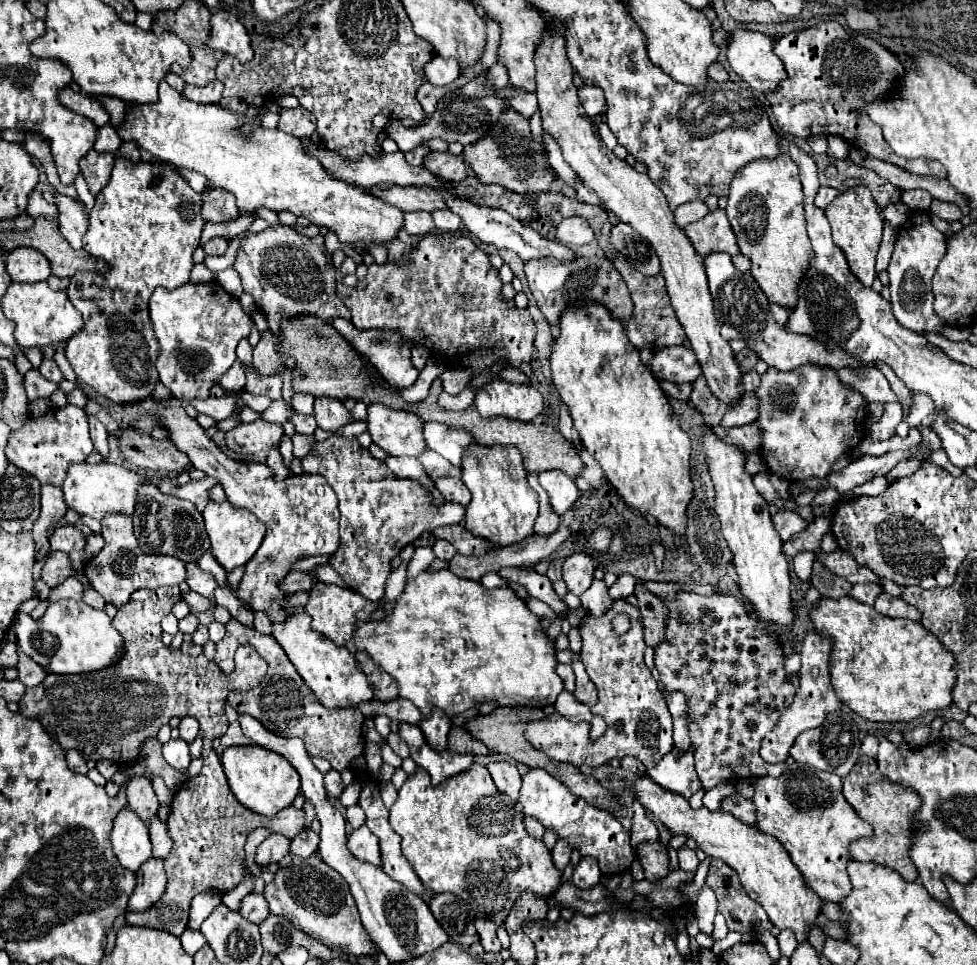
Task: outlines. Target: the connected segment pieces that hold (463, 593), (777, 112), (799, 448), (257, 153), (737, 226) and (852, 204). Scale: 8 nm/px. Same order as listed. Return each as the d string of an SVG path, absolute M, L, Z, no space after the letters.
M450 569L422 571L408 579L392 613L378 623L358 621L354 635L374 665L398 683L398 695L412 701L424 717L430 717L434 707L458 715L484 701L498 701L500 707L544 707L564 689L554 671L558 663L554 643L546 639L540 619L528 611L526 603L510 587L486 589L482 583L456 577Z
M820 21L814 27L778 37L774 53L782 59L788 79L780 81L780 89L768 93L766 99L782 131L798 137L838 135L880 161L888 161L918 175L946 177L946 171L938 161L898 157L886 145L882 129L866 115L854 113L854 109L862 107L866 101L884 97L894 85L896 75L902 73L900 61L878 41L866 35L856 35L856 39L852 39L852 33L838 21Z
M802 365L792 371L768 367L758 389L758 427L762 431L760 451L770 473L786 481L824 477L844 455L852 453L866 435L866 401L858 391L846 389L834 371Z
M160 81L158 93L160 93L160 97L158 97L156 103L142 103L142 105L138 105L138 103L126 103L124 121L116 127L116 133L120 135L120 139L122 139L122 141L132 141L132 143L136 143L140 151L150 153L154 159L166 161L166 163L170 163L170 165L174 165L174 167L184 167L184 169L192 169L192 171L196 171L196 173L202 173L202 175L212 183L214 189L222 189L222 191L234 195L234 197L236 197L236 207L238 207L242 213L254 215L256 209L260 209L260 207L272 209L272 211L276 211L276 213L280 213L280 211L290 211L290 213L294 213L294 215L298 215L298 217L300 217L300 215L302 215L302 217L308 217L314 225L326 225L330 231L334 231L334 233L338 235L338 239L340 239L342 243L352 243L356 249L362 249L362 251L366 251L366 247L368 247L372 241L374 241L374 243L382 243L382 241L394 239L396 233L398 233L398 229L402 227L402 211L400 211L400 209L396 209L396 207L392 207L392 205L388 205L388 203L384 203L384 201L380 201L380 199L376 199L376 197L372 197L370 193L362 191L360 187L354 187L354 185L350 185L350 183L344 183L344 181L332 177L330 171L326 171L326 169L322 167L322 163L320 163L314 155L310 155L310 153L304 149L304 141L302 141L302 139L290 137L288 133L282 133L280 129L270 131L270 129L262 129L262 127L256 127L256 129L252 129L250 133L242 133L242 131L244 131L244 125L252 125L254 119L258 117L258 109L256 109L256 107L248 107L248 111L240 115L240 113L232 113L232 111L224 109L220 103L208 103L208 105L196 103L196 101L186 99L180 91L176 91L174 87L170 87L166 81Z
M786 155L744 165L732 179L726 213L738 237L740 253L752 261L752 277L772 303L790 309L798 299L798 281L812 257L798 167Z
M860 185L858 187L850 187L848 191L840 193L826 207L824 213L826 213L826 217L830 221L830 227L832 227L832 239L844 251L852 273L858 277L858 281L862 285L872 287L872 281L876 277L874 261L876 261L876 253L878 253L878 245L880 245L884 223L882 223L882 219L878 215L878 205L874 203L870 189L860 187Z

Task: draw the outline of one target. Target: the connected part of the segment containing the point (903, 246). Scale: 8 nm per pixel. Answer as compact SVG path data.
M912 211L908 221L898 231L894 253L888 265L890 293L892 293L890 303L894 317L902 327L912 329L916 333L942 331L946 327L946 321L940 319L934 311L934 293L932 293L932 277L944 253L946 253L946 237L934 227L930 215L924 211Z

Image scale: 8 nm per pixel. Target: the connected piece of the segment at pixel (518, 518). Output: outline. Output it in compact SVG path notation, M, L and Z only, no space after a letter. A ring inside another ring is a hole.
M470 445L466 457L462 457L462 481L472 493L472 501L466 507L464 527L490 539L498 547L506 547L522 541L534 533L534 519L538 515L538 495L526 481L526 469L522 455L514 445Z

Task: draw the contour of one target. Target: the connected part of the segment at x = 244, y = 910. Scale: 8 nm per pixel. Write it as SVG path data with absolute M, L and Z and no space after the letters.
M248 893L242 901L240 901L240 915L250 921L250 923L262 923L264 917L268 915L268 909L266 909L266 901L262 895L258 893Z

